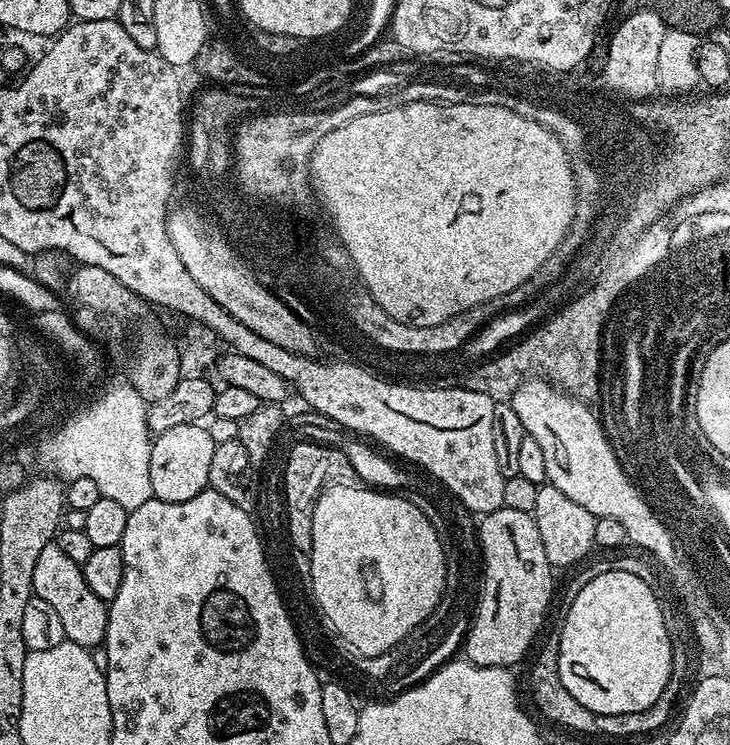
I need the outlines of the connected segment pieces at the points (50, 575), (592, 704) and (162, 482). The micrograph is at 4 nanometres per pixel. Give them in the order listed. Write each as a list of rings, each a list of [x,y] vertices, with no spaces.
[[[54,542],[38,554],[38,562],[34,566],[34,582],[32,591],[45,602],[50,602],[51,609],[58,614],[67,639],[78,646],[89,650],[103,645],[106,626],[108,625],[108,604],[86,586],[86,578],[81,565],[66,558],[62,550]]]
[[[612,568],[593,575],[586,586],[571,597],[572,605],[564,616],[564,625],[558,628],[558,674],[562,678],[562,686],[566,686],[566,690],[570,690],[586,710],[594,710],[594,714],[599,716],[630,714],[654,706],[672,679],[670,628],[664,625],[664,612],[651,586],[643,578],[640,574]]]
[[[203,423],[174,426],[174,430],[159,433],[150,450],[150,486],[152,495],[162,502],[186,502],[194,494],[209,487],[210,460],[217,444]]]

